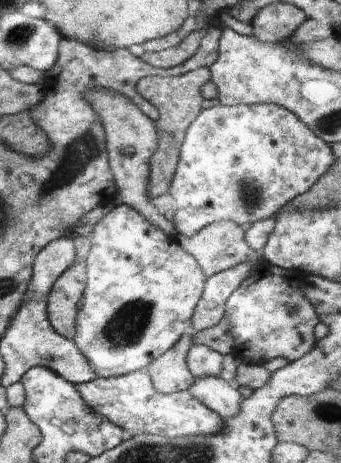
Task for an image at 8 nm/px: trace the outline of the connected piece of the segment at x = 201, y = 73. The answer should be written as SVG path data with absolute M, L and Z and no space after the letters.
M197 67L193 71L176 77L150 76L142 78L136 85L136 92L145 98L158 110L155 118L155 128L158 136L156 152L150 157L148 174L148 196L151 199L166 194L177 169L182 141L186 130L202 109L202 86L211 80L209 68Z

